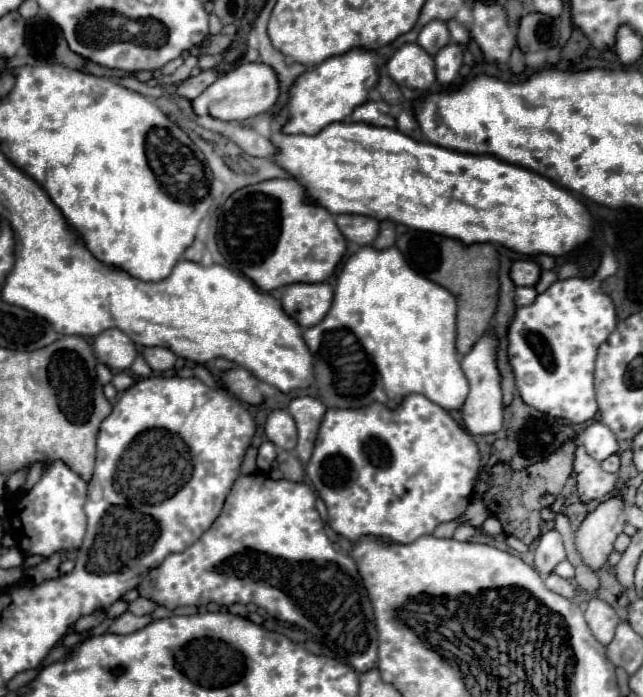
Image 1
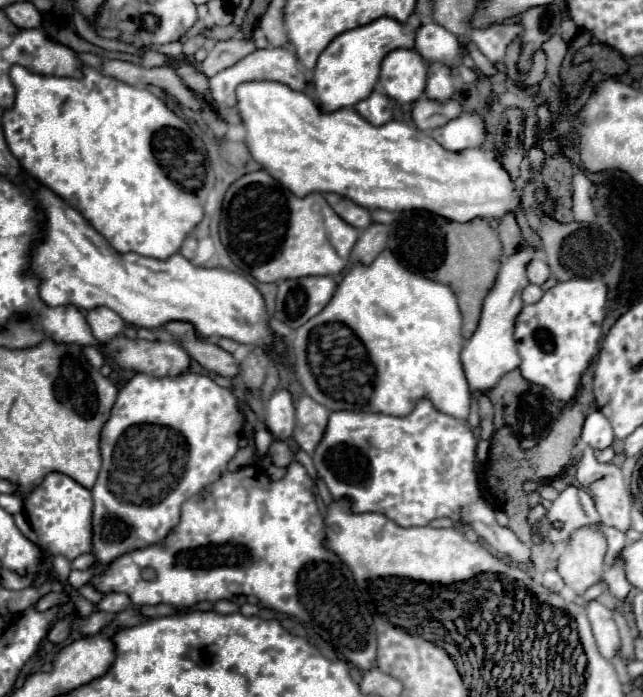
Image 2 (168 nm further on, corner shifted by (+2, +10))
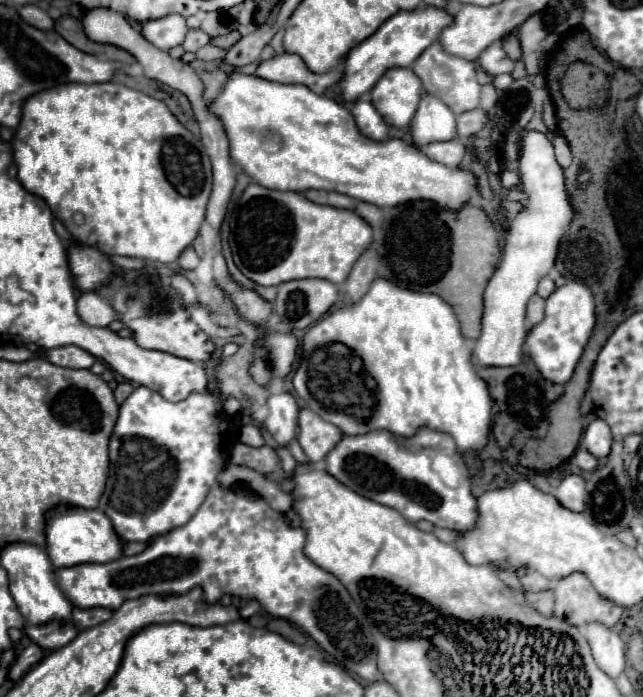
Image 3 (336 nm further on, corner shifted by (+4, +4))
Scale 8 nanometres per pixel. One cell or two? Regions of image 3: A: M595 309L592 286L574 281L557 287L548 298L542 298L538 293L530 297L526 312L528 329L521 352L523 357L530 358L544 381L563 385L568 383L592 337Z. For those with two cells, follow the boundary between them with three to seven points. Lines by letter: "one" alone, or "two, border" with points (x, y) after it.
A: two, border (545, 298), (543, 317), (536, 323), (528, 326)

